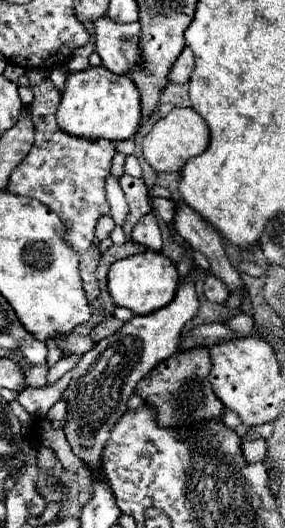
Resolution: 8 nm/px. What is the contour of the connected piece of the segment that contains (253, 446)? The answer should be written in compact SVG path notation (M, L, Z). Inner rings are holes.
M252 437L250 441L244 443L242 453L244 453L244 459L246 459L248 463L256 463L256 461L262 461L262 459L264 459L264 455L266 455L264 449L266 449L264 439L260 439L260 437Z

